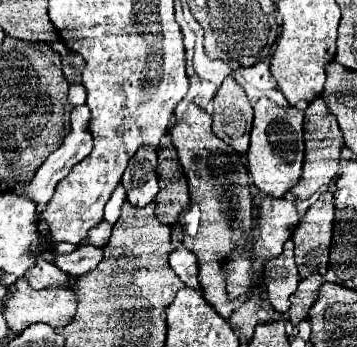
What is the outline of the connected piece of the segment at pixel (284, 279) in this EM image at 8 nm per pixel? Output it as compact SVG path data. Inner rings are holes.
M287 240L283 254L271 260L263 272L263 284L267 288L269 302L277 312L285 314L289 310L289 298L297 290L299 280L301 278L293 260L293 240Z

